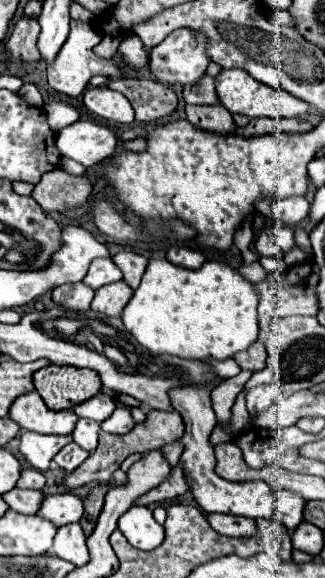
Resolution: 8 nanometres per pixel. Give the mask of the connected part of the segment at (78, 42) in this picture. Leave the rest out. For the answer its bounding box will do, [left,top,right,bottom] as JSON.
[48,20,126,96]

